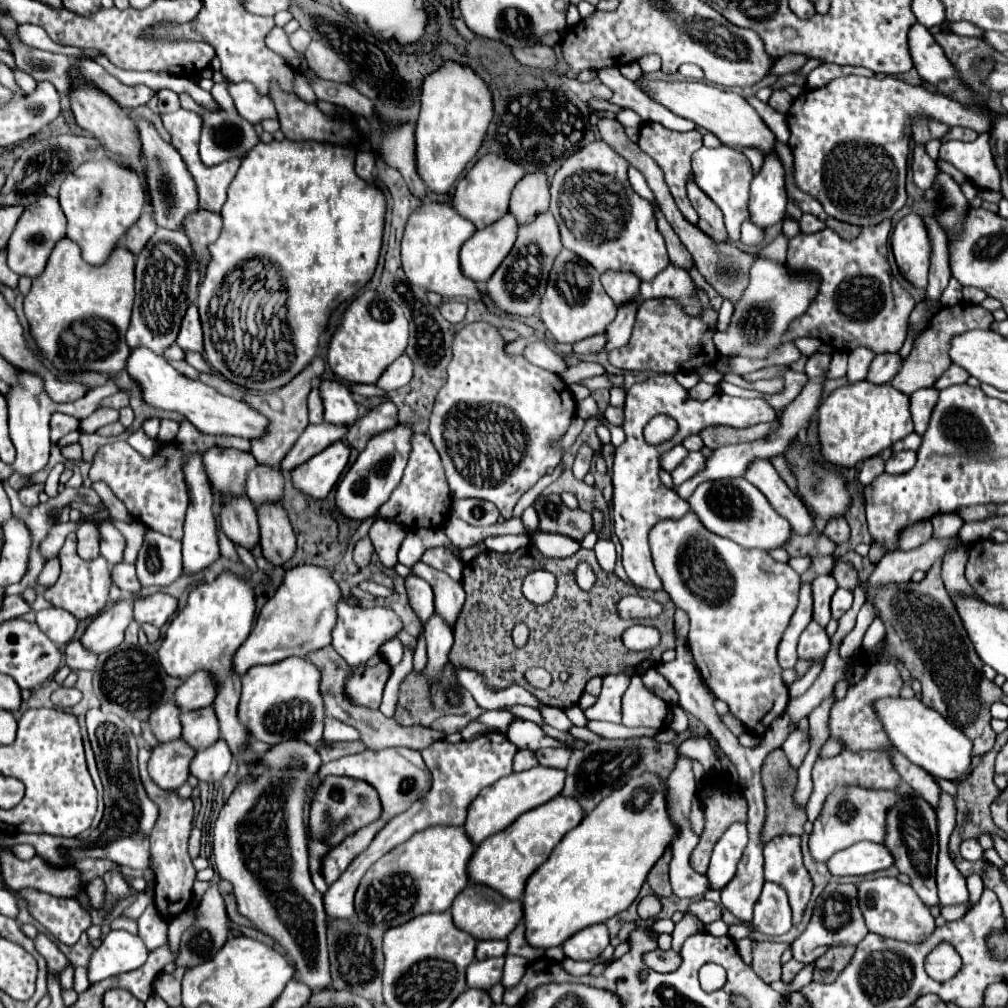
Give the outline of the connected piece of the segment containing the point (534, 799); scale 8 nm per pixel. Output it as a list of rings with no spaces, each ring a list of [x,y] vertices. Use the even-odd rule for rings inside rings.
[[[538,764],[538,766],[534,766],[526,772],[514,772],[510,776],[500,778],[496,784],[486,786],[484,792],[470,804],[470,812],[468,812],[468,818],[466,818],[466,824],[464,824],[470,840],[474,844],[480,844],[488,836],[492,836],[492,834],[504,830],[506,826],[510,826],[518,816],[522,816],[530,808],[536,808],[536,806],[548,802],[550,798],[558,796],[564,788],[564,778],[566,778],[564,770],[548,768],[548,766]]]

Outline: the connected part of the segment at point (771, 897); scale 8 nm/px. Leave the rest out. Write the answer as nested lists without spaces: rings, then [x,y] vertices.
[[[764,884],[764,890],[754,906],[752,926],[766,936],[780,936],[792,928],[790,904],[782,888],[776,884]]]

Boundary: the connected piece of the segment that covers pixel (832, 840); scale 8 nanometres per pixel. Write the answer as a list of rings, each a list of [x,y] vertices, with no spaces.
[[[862,786],[834,788],[826,798],[820,816],[814,820],[814,830],[810,834],[812,856],[820,862],[826,862],[834,852],[862,840],[884,844],[886,812],[894,804],[898,804],[898,794],[894,790],[874,790],[874,788],[862,788]]]

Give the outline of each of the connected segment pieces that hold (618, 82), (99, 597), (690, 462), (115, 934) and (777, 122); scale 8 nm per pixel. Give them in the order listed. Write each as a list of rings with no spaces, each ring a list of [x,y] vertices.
[[[604,68],[598,72],[598,78],[602,84],[606,84],[614,92],[610,102],[614,102],[622,108],[634,110],[644,122],[658,122],[664,128],[676,130],[676,132],[688,132],[694,128],[694,124],[690,124],[690,120],[682,120],[680,116],[674,116],[672,112],[666,112],[666,110],[658,108],[656,104],[650,104],[650,100],[646,100],[646,96],[642,96],[642,92],[636,88],[636,84],[632,80],[624,78],[618,68]]]
[[[68,534],[66,542],[60,550],[60,566],[62,566],[62,572],[60,572],[58,582],[44,592],[46,600],[56,608],[68,610],[78,620],[96,616],[108,602],[108,590],[110,590],[110,584],[112,584],[110,564],[106,564],[106,560],[102,560],[102,556],[96,558],[96,560],[88,560],[88,562],[82,560],[76,554],[76,534]]]
[[[690,452],[670,474],[674,480],[674,488],[678,488],[684,480],[688,480],[694,472],[698,472],[698,468],[702,468],[702,460],[704,456],[700,452]]]
[[[110,930],[90,958],[88,978],[94,984],[110,976],[132,972],[146,962],[146,956],[148,950],[138,936],[126,930]]]
[[[748,96],[746,102],[760,114],[760,118],[766,122],[766,126],[774,132],[776,140],[780,140],[780,142],[786,144],[786,142],[788,142],[788,124],[786,124],[786,116],[780,114],[780,112],[776,112],[772,106],[760,102],[756,96]]]

